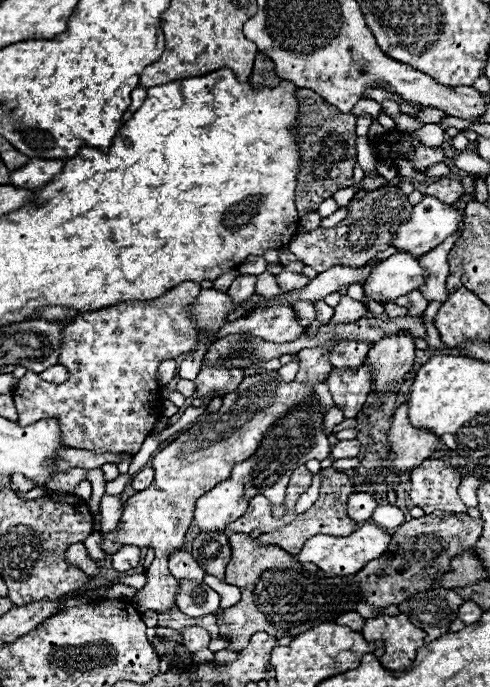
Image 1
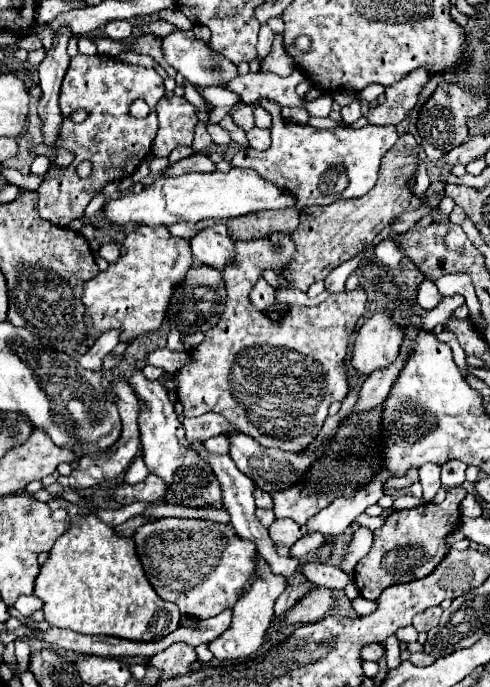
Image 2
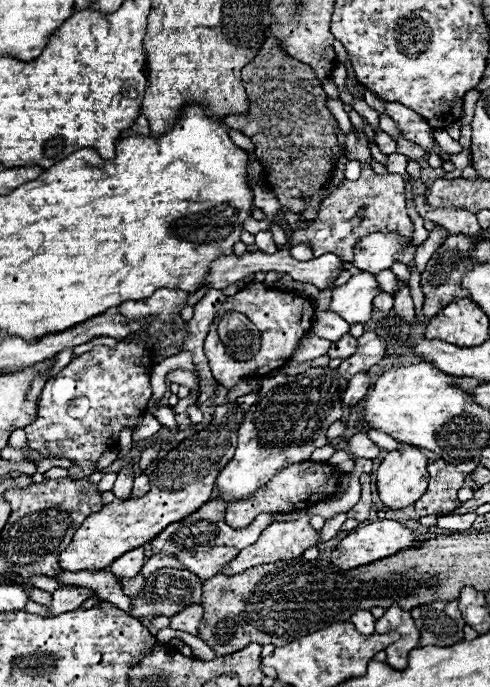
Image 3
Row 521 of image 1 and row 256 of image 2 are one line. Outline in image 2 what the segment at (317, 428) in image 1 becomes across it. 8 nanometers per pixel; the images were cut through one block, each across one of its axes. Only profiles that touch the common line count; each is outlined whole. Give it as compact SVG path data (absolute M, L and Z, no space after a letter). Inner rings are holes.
M216 222L216 226L200 230L190 240L190 246L194 258L200 260L200 264L206 264L220 272L234 262L234 240L230 238L224 222Z

